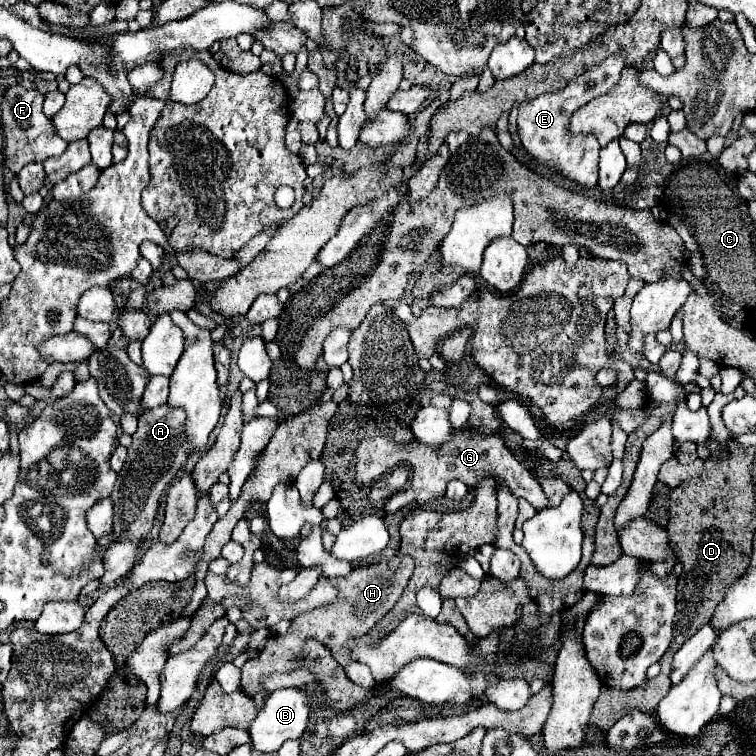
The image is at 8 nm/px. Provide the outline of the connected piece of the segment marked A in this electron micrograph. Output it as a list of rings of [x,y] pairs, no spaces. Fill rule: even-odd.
[[[169,403],[159,405],[157,409],[149,409],[139,415],[139,427],[133,433],[133,443],[127,449],[127,459],[119,477],[115,481],[115,489],[111,493],[115,505],[115,523],[113,531],[119,539],[129,541],[145,541],[151,525],[155,521],[159,499],[165,487],[177,477],[191,455],[191,443],[185,439],[185,411],[171,409]]]

